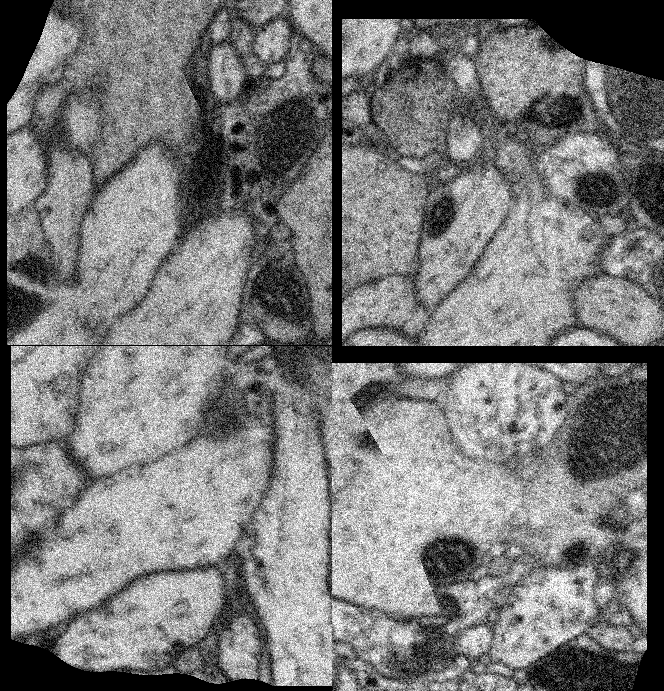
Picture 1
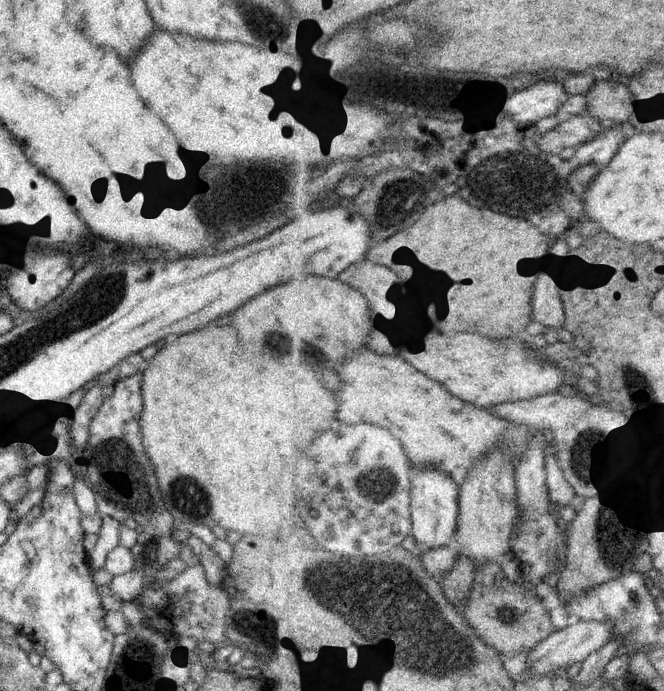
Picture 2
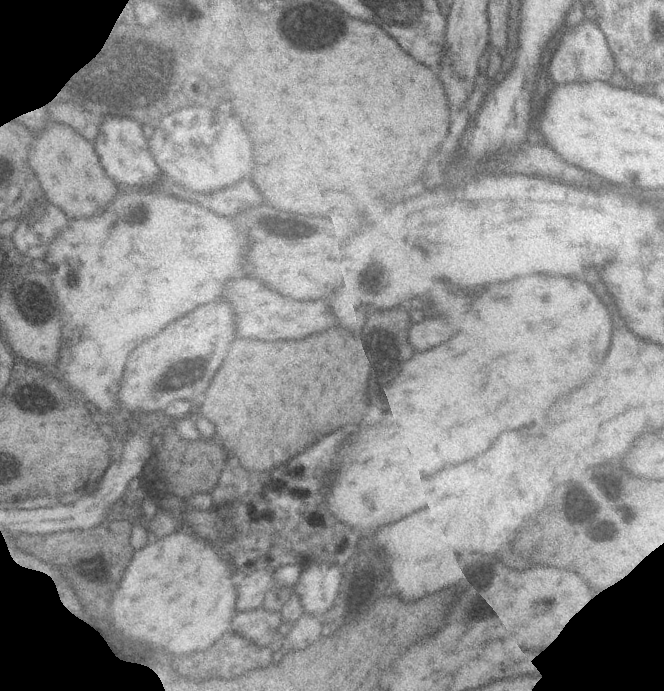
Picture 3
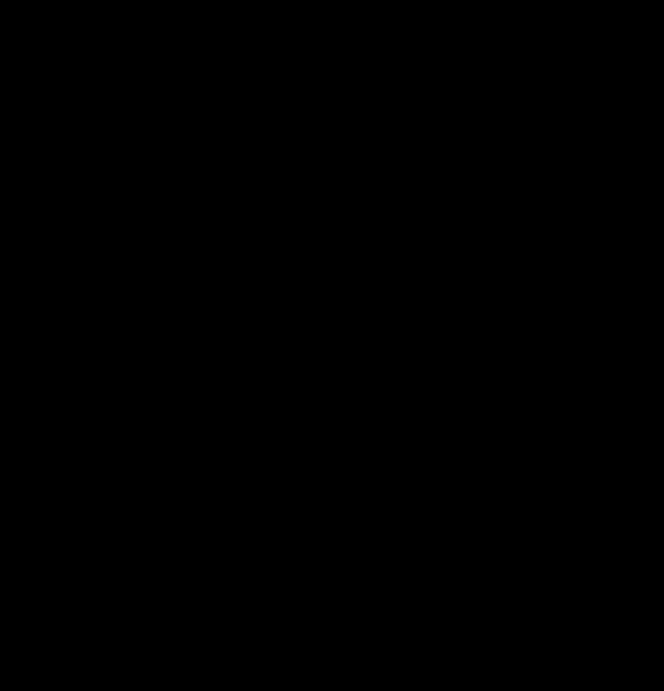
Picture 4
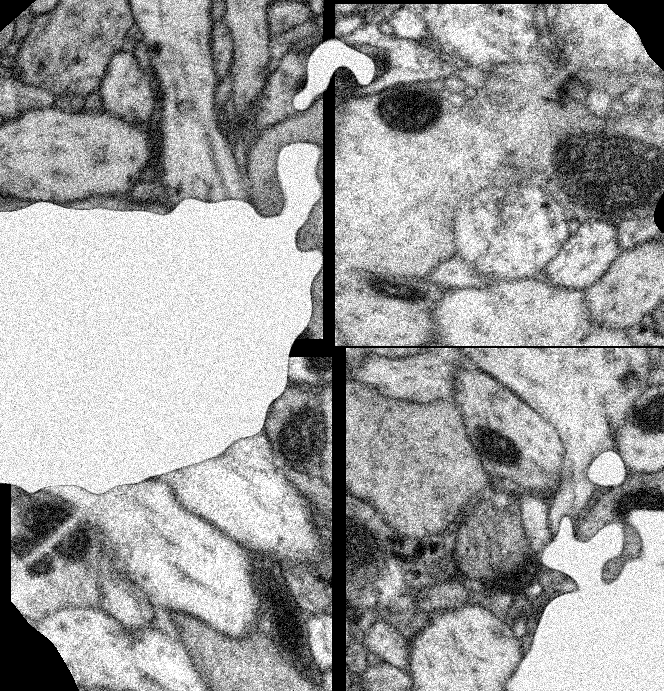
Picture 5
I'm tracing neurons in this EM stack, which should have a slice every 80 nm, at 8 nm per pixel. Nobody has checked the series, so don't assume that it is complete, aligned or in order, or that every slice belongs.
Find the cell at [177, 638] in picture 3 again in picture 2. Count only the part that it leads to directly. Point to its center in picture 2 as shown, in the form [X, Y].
[652, 190]

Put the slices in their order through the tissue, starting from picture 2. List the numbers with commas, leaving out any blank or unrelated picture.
2, 1, 5, 3

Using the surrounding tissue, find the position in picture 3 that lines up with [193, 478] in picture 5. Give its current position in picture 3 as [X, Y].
[475, 418]

